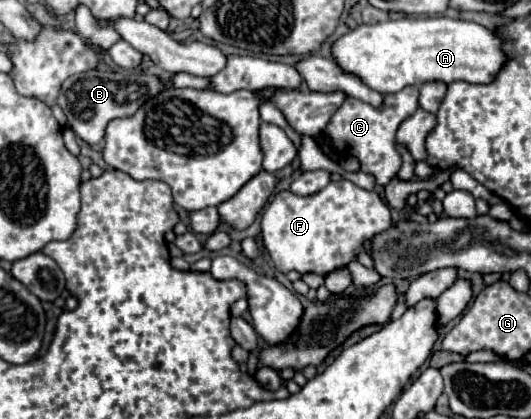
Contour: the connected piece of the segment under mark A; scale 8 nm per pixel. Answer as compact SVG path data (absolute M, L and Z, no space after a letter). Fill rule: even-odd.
M401 17L383 23L355 27L353 31L339 37L331 45L331 59L341 67L341 71L359 77L367 87L385 95L385 93L399 93L407 85L423 85L425 81L491 83L501 65L505 63L505 53L501 53L501 37L483 25L447 17L427 17L427 19Z

